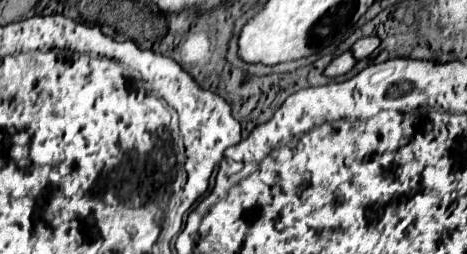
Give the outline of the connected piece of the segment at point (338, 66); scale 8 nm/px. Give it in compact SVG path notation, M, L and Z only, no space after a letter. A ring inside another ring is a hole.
M343 52L339 58L335 58L335 60L327 66L325 74L327 74L327 76L343 76L343 74L347 74L355 64L357 64L355 56L353 56L351 52Z

